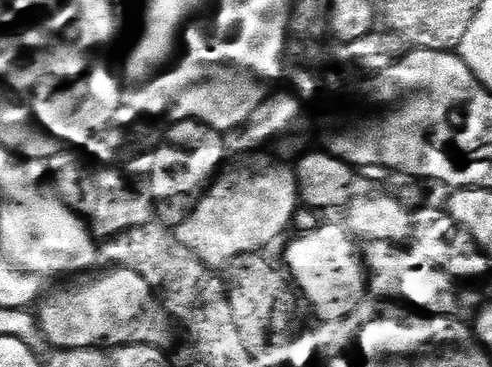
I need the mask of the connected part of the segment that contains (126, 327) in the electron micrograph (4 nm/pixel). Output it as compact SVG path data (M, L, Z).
M106 269L110 270L96 275L94 279L86 278L75 286L51 289L37 303L36 317L43 339L51 342L54 350L93 350L132 344L169 347L172 318L168 310L166 314L162 307L163 299L154 287L131 270Z

